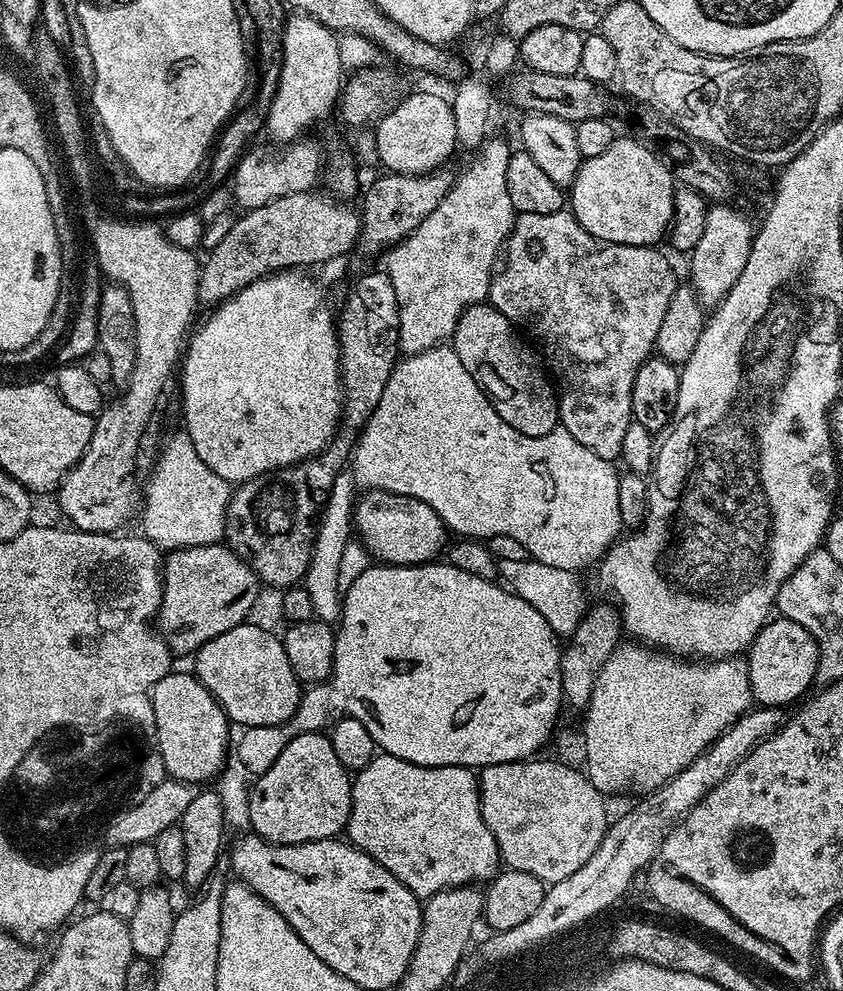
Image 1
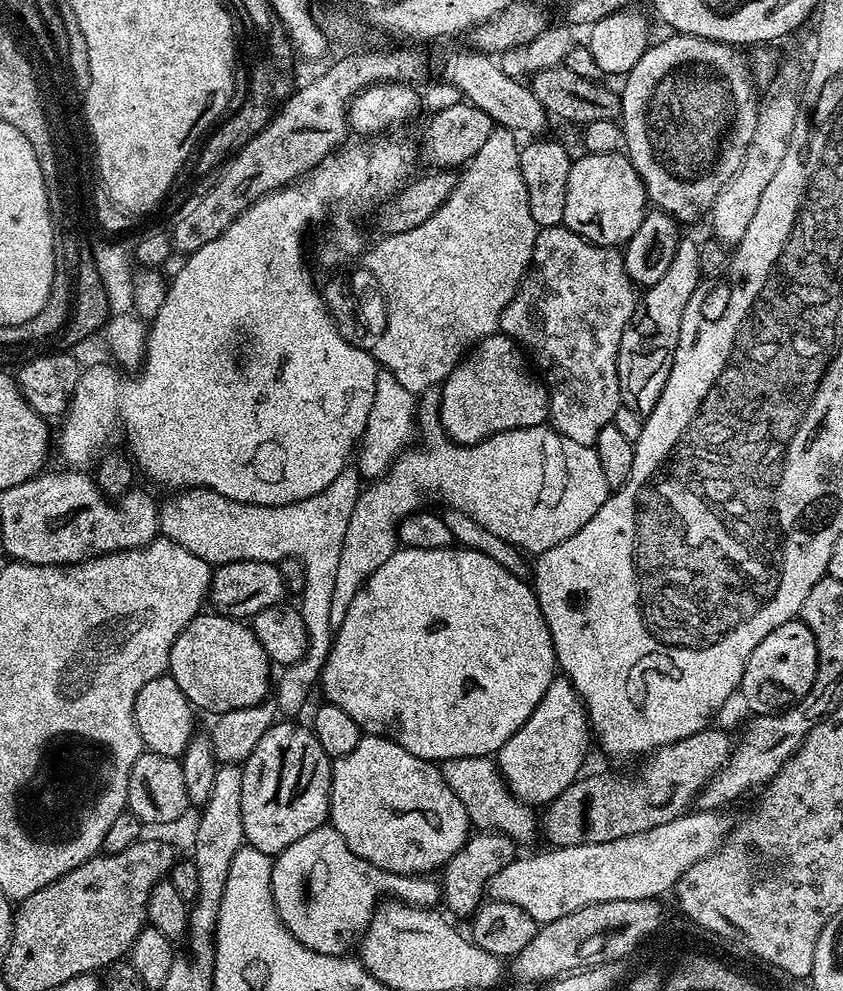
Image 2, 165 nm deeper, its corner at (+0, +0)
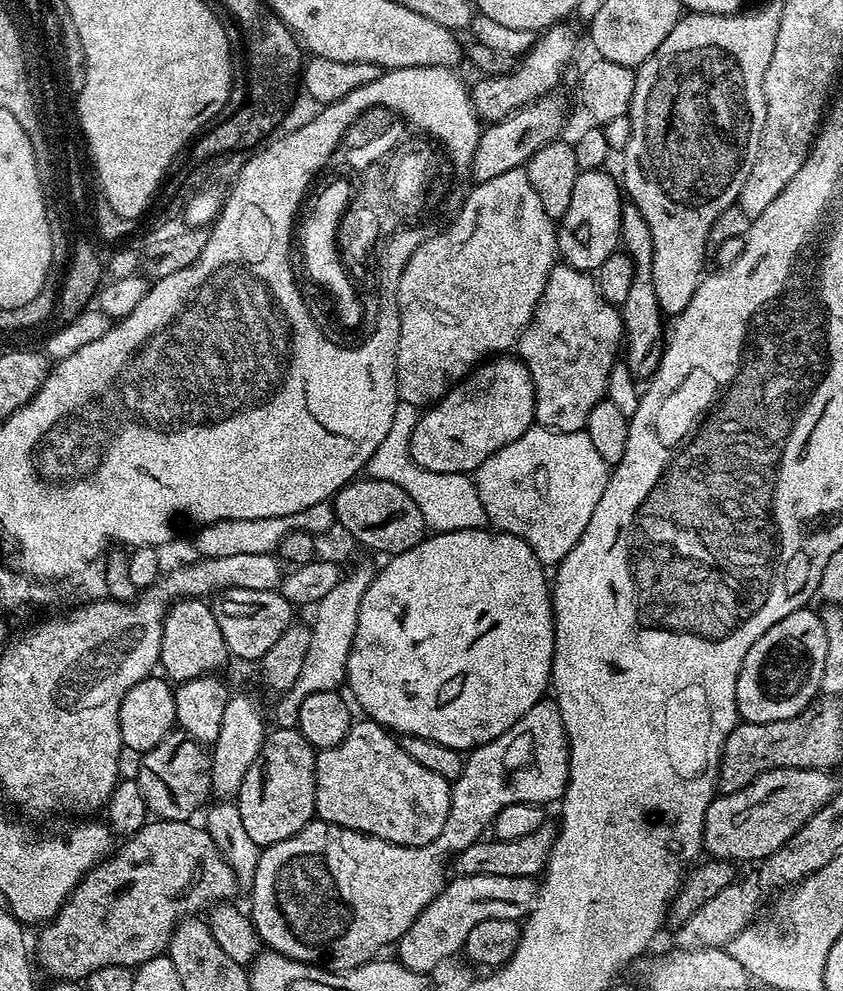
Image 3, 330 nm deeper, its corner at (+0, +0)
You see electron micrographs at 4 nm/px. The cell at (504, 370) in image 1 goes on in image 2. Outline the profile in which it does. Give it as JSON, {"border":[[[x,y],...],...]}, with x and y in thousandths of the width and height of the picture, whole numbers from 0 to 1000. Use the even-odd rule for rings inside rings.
{"border":[[[597,337],[578,339],[561,349],[521,393],[522,429],[540,448],[566,448],[592,436],[632,432],[651,423],[650,397],[611,343]]]}

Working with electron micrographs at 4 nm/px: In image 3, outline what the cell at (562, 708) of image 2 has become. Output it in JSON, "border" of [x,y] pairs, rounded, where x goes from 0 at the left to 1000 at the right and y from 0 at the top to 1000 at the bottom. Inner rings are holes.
{"border":[[[647,704],[638,707],[633,712],[629,712],[629,716],[624,716],[624,720],[619,720],[619,725],[614,725],[614,729],[610,729],[610,733],[605,733],[605,737],[600,737],[600,741],[595,741],[572,753],[561,755],[554,760],[543,785],[535,788],[534,791],[536,808],[529,825],[529,834],[524,834],[524,842],[520,842],[520,846],[515,846],[515,850],[502,852],[498,856],[477,856],[472,852],[464,852],[447,844],[435,844],[433,840],[421,840],[414,836],[372,825],[358,838],[353,838],[353,842],[349,842],[329,852],[317,853],[308,861],[306,878],[301,878],[301,886],[297,893],[297,899],[299,899],[297,927],[304,936],[304,943],[321,960],[332,961],[345,969],[356,969],[361,973],[374,973],[381,977],[388,977],[390,981],[414,981],[418,977],[435,973],[438,969],[447,968],[454,962],[451,960],[459,953],[461,955],[469,954],[477,947],[477,942],[482,942],[482,938],[486,938],[491,926],[496,926],[496,922],[501,922],[501,918],[505,918],[505,914],[510,910],[515,910],[515,906],[526,898],[534,884],[534,866],[542,864],[544,860],[553,858],[553,854],[558,854],[562,849],[571,847],[573,840],[569,839],[573,836],[578,837],[592,819],[606,811],[650,813],[654,807],[663,808],[668,804],[671,792],[674,792],[674,742],[669,736],[667,720],[662,716],[658,705]]]}

